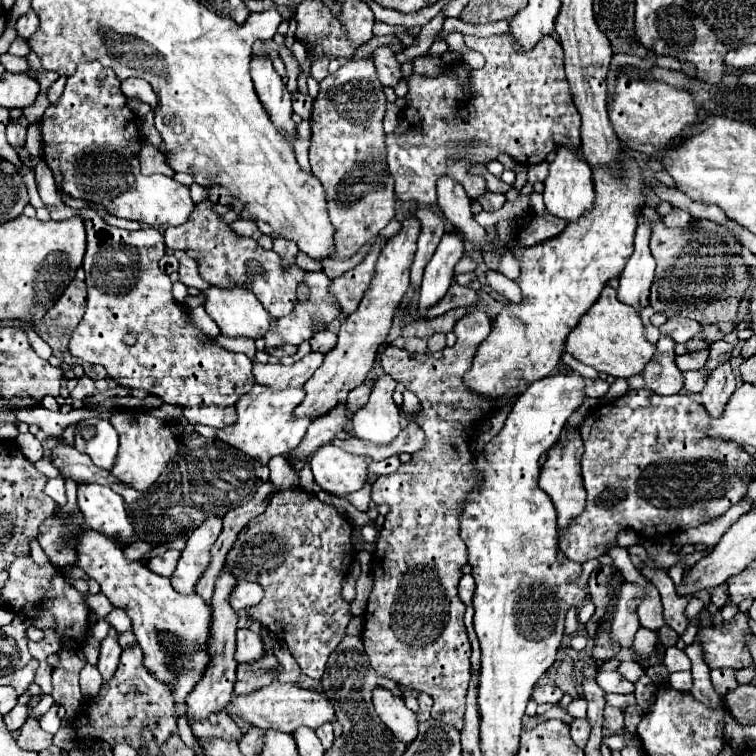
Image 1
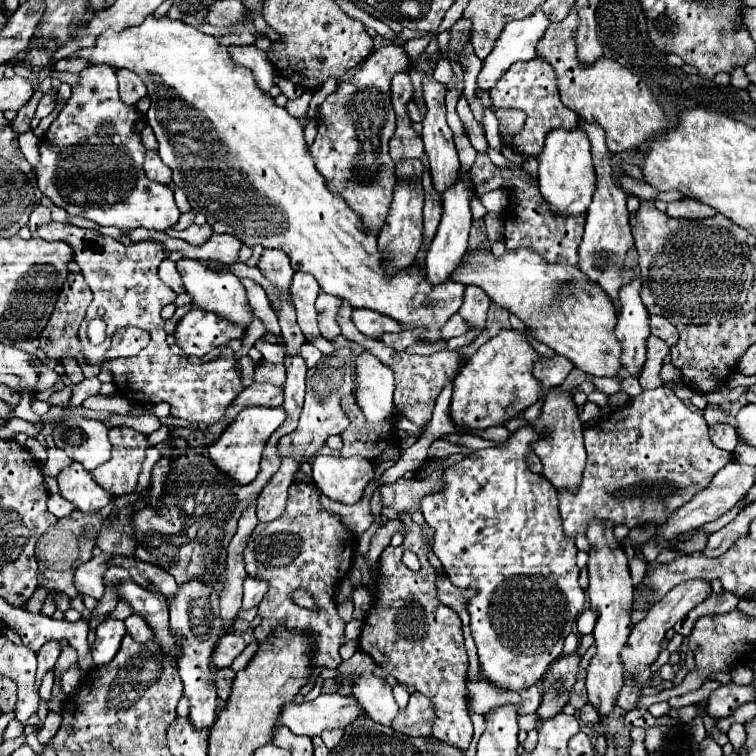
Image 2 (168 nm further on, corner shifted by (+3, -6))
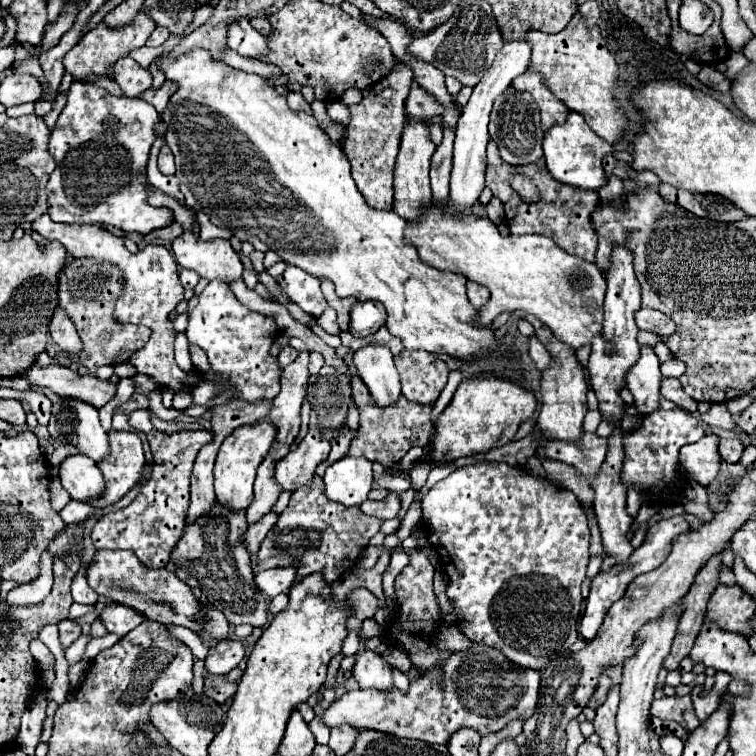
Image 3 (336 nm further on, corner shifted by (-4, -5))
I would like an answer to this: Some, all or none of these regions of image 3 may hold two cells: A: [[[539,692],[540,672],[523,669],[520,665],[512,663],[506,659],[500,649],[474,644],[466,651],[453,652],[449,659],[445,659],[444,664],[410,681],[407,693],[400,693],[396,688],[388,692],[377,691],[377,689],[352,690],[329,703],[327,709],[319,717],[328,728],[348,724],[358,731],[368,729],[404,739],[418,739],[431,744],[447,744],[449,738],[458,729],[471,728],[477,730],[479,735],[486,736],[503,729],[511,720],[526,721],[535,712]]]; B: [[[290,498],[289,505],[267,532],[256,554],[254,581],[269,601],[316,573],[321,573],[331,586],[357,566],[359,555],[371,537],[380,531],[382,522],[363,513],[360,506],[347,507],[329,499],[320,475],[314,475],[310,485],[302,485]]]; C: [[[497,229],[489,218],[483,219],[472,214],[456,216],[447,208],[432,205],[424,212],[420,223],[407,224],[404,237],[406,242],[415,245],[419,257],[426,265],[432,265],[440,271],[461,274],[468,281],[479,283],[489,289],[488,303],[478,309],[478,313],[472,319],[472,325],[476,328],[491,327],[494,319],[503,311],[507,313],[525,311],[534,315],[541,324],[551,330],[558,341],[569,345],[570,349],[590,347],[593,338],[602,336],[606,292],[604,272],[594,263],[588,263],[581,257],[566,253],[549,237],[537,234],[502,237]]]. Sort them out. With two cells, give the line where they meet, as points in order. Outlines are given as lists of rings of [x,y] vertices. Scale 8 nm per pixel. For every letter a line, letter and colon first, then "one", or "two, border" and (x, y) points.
A: one
B: two, border (257, 572), (269, 568), (289, 566), (295, 572), (292, 585)
C: one

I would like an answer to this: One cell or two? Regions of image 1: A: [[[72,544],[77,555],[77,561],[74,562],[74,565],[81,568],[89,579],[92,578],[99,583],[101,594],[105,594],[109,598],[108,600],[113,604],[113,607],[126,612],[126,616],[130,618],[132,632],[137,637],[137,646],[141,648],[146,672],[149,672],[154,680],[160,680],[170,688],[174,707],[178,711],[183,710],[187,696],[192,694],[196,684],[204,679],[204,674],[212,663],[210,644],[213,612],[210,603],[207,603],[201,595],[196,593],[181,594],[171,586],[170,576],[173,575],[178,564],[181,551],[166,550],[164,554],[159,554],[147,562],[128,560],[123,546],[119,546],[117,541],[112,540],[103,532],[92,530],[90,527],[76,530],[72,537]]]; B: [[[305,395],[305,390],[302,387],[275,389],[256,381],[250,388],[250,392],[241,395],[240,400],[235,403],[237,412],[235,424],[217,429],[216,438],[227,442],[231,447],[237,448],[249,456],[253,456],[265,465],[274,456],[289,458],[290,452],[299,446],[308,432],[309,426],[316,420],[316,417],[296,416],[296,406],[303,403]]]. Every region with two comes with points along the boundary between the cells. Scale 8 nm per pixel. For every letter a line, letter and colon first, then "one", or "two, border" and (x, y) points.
A: two, border (145, 562), (150, 569), (169, 578)
B: one

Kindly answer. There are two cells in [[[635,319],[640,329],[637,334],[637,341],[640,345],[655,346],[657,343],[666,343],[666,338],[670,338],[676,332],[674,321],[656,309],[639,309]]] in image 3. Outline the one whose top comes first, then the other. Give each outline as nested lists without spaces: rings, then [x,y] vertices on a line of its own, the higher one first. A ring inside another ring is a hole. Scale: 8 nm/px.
[[[639,309],[635,319],[638,329],[650,331],[665,336],[665,338],[670,338],[676,332],[674,321],[670,320],[670,317],[666,317],[662,311],[656,311],[656,309]]]
[[[640,330],[637,334],[637,341],[640,345],[652,345],[655,346],[657,343],[666,343],[665,336],[652,333],[650,331]]]

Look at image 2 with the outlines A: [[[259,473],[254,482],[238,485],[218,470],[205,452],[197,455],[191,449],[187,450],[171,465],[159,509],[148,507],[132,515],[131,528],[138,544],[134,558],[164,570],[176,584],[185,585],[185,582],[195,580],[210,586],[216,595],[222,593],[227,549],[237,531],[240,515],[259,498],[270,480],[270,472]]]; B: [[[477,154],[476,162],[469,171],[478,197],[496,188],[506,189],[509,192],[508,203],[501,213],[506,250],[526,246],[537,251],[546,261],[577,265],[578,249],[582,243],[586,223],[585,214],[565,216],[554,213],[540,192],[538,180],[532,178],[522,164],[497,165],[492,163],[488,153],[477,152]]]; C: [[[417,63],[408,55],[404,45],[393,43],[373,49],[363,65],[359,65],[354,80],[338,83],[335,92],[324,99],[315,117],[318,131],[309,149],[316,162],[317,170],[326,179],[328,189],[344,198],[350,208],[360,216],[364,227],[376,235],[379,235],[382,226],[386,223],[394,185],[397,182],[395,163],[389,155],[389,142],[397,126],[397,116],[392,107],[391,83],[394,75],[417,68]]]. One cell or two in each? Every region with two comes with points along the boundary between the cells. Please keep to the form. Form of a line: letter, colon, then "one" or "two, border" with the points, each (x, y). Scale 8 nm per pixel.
A: one
B: one
C: one

